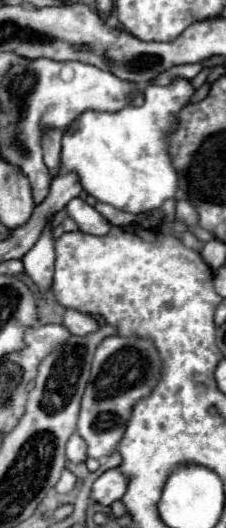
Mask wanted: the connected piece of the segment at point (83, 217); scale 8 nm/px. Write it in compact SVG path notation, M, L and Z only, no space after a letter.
M80 197L72 199L66 205L66 213L78 223L80 231L84 231L84 233L98 235L98 237L110 233L110 223L94 207L90 207L86 201L82 201Z

